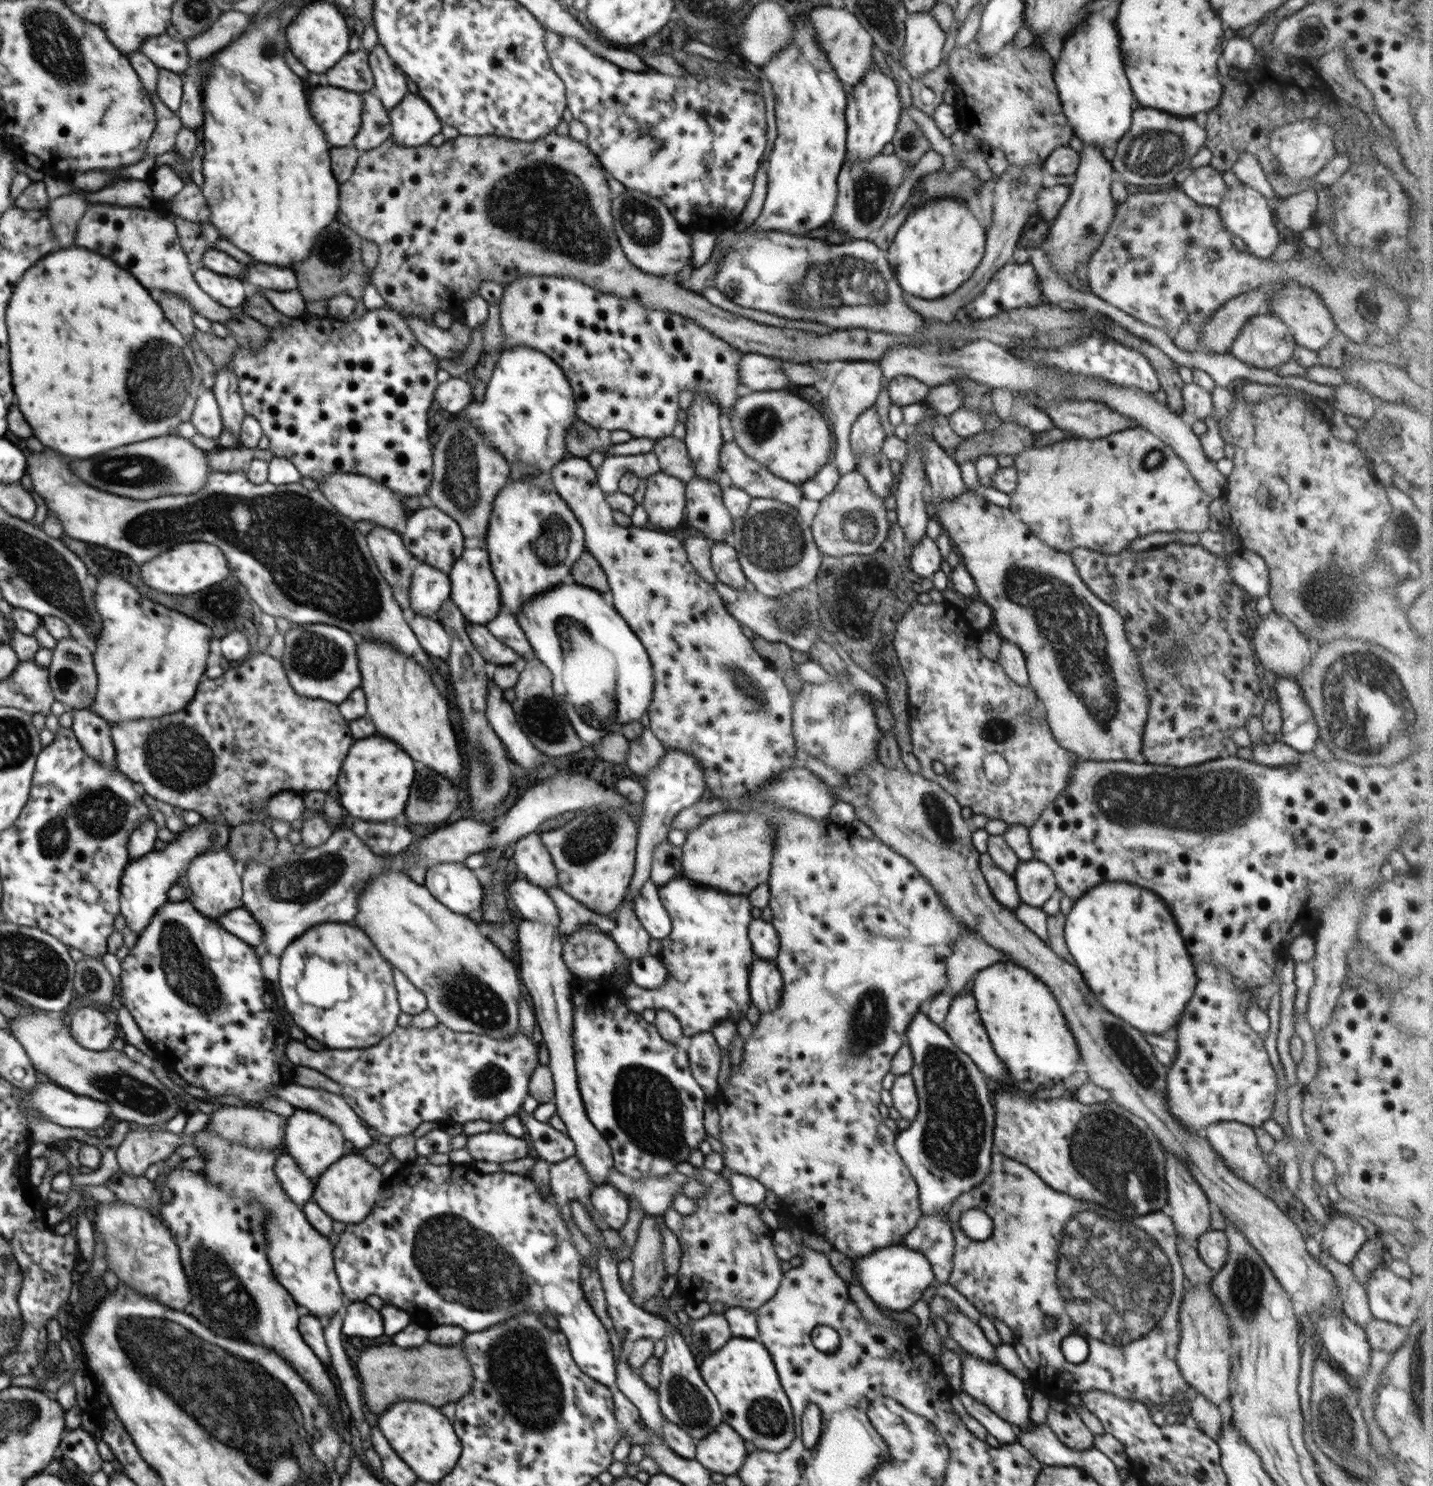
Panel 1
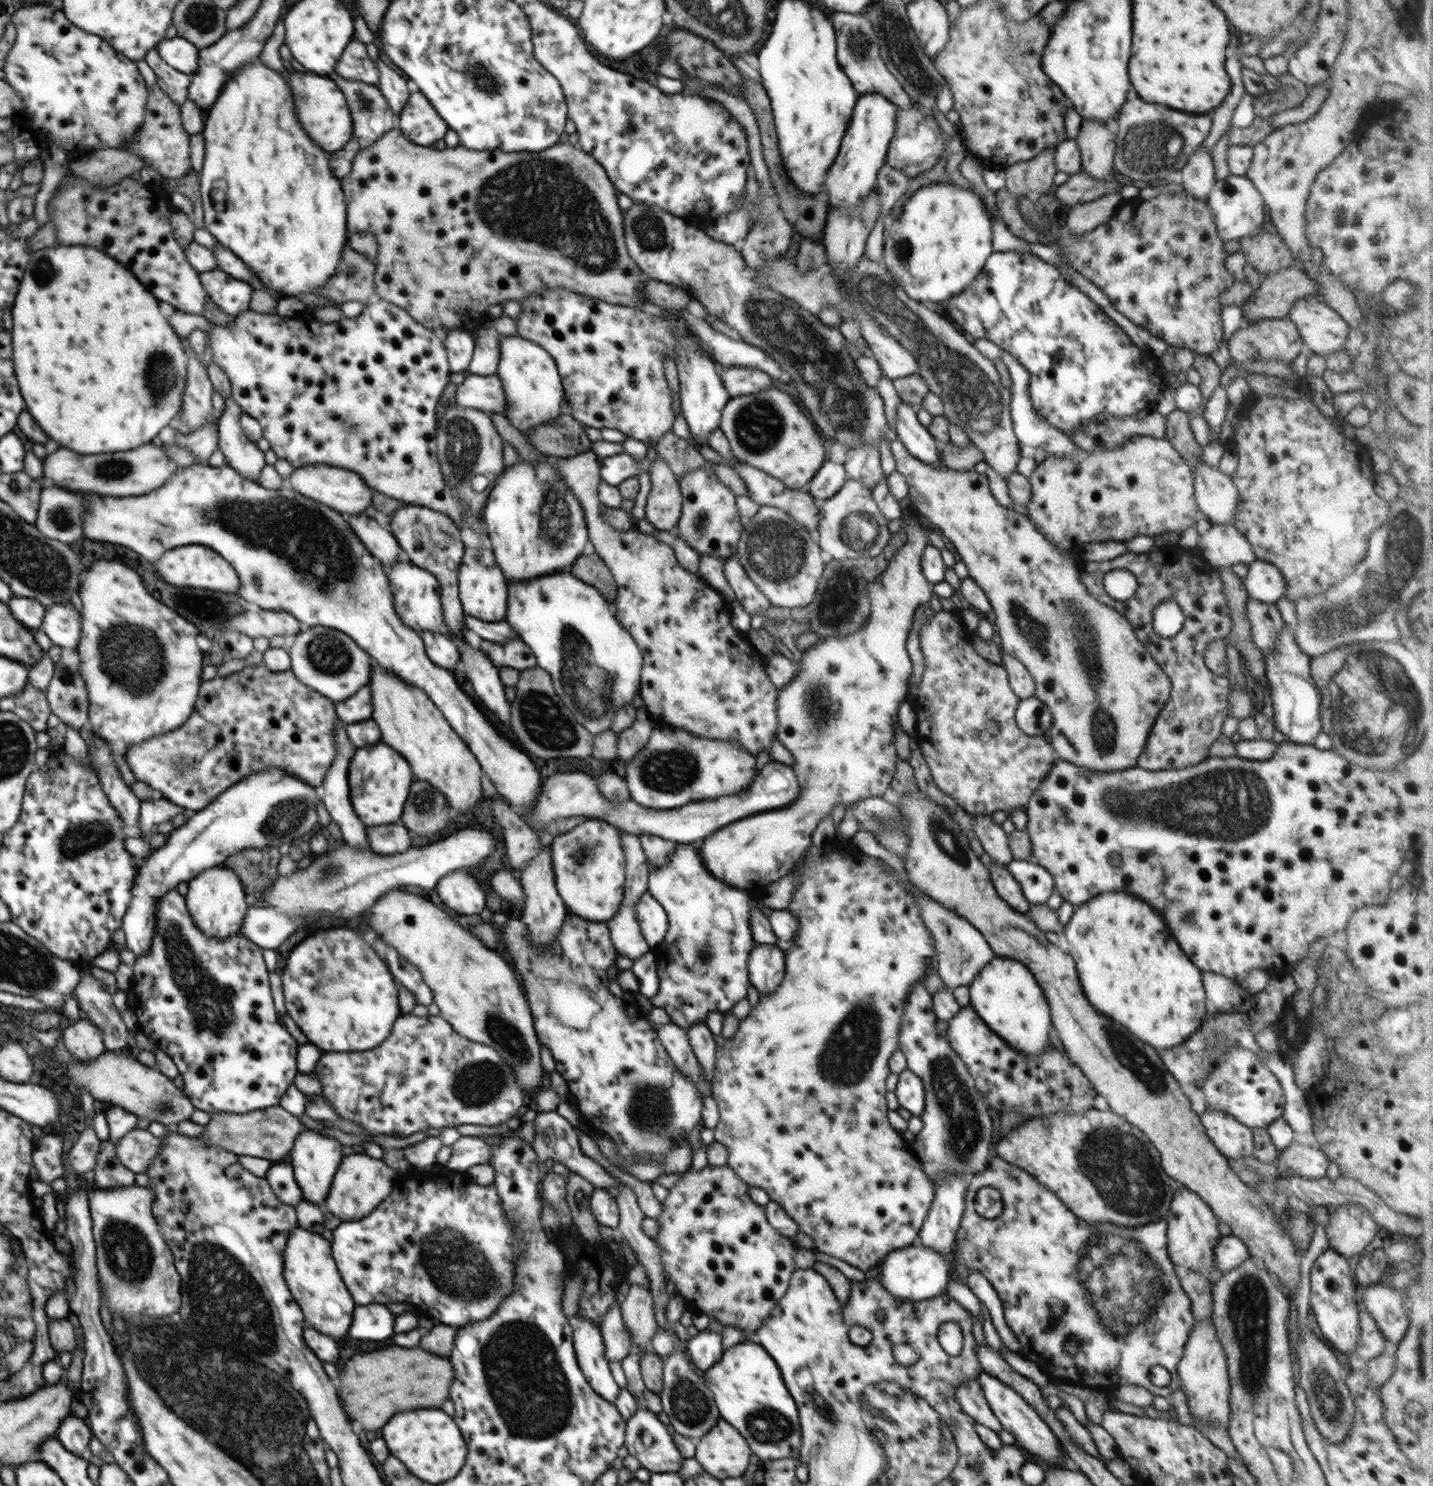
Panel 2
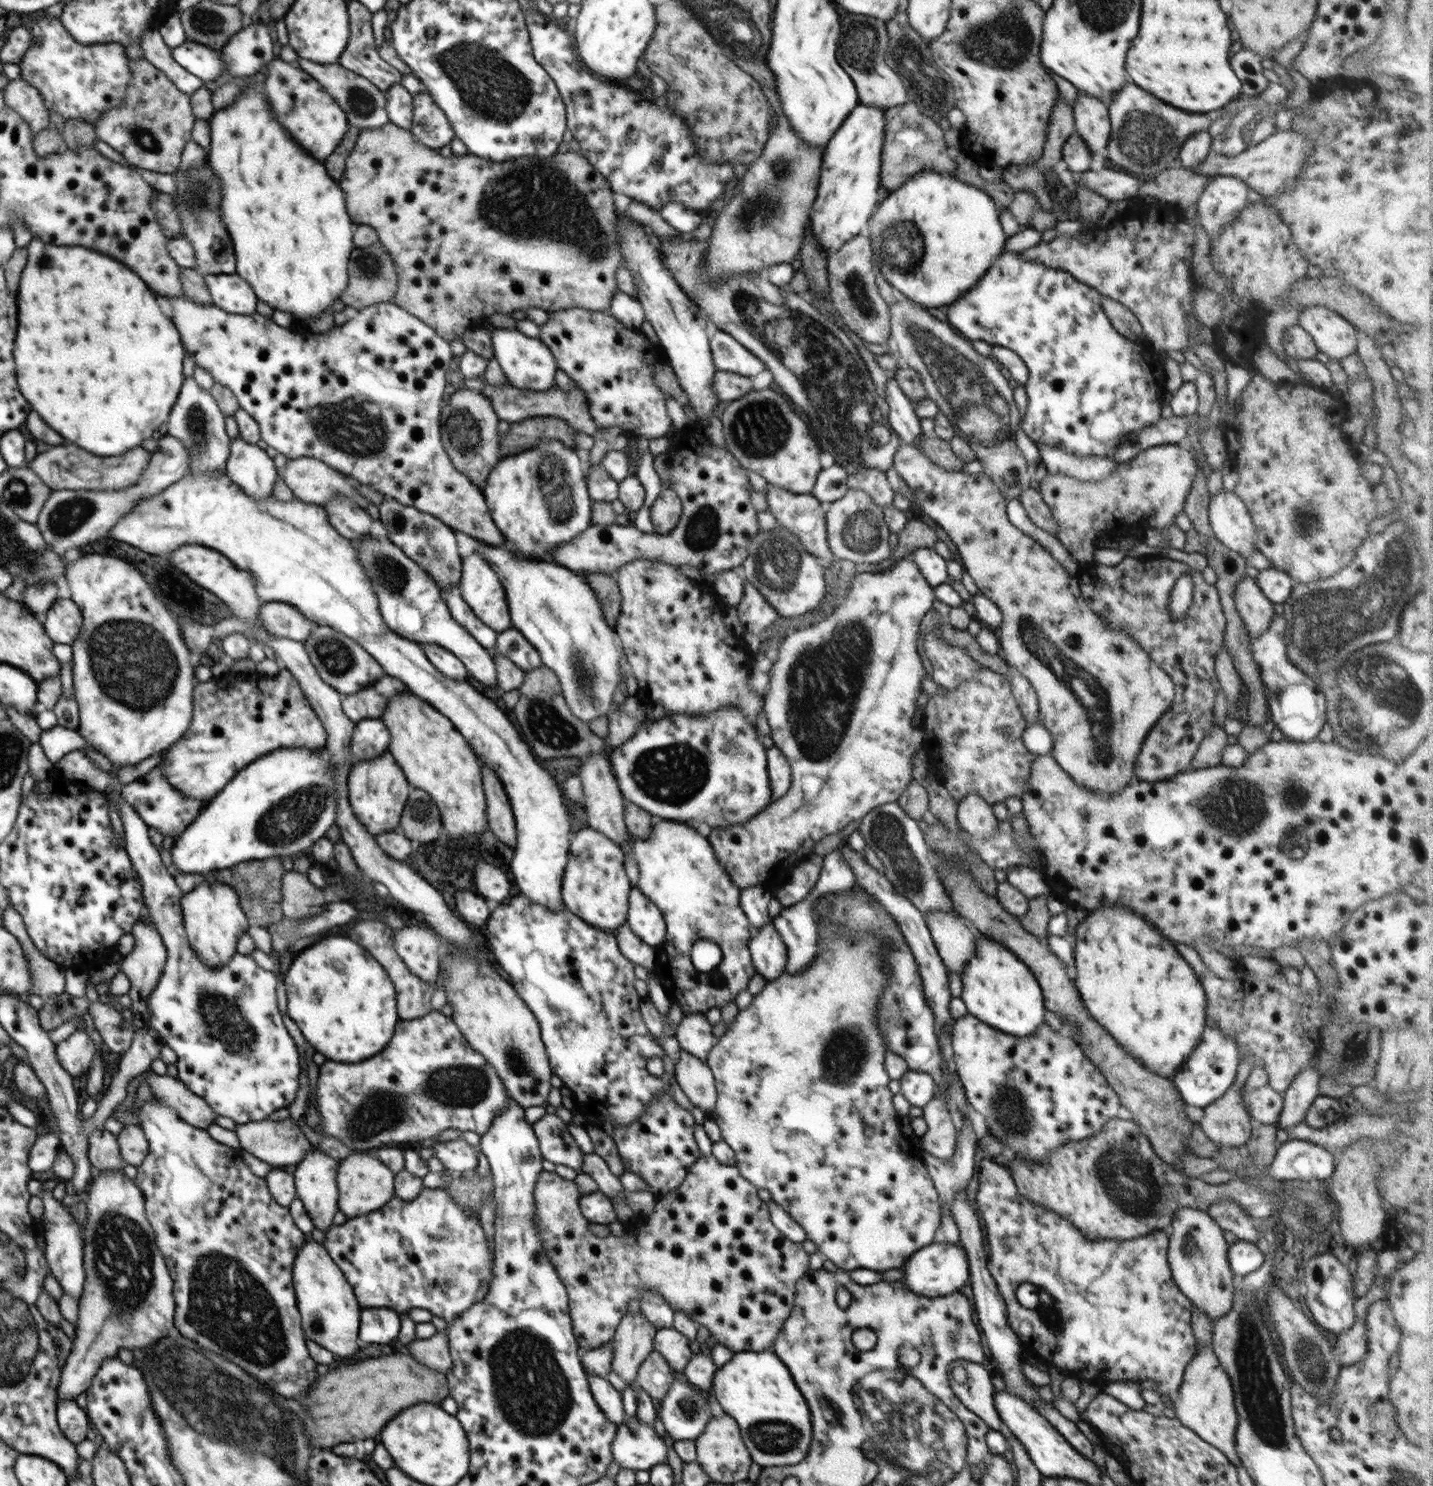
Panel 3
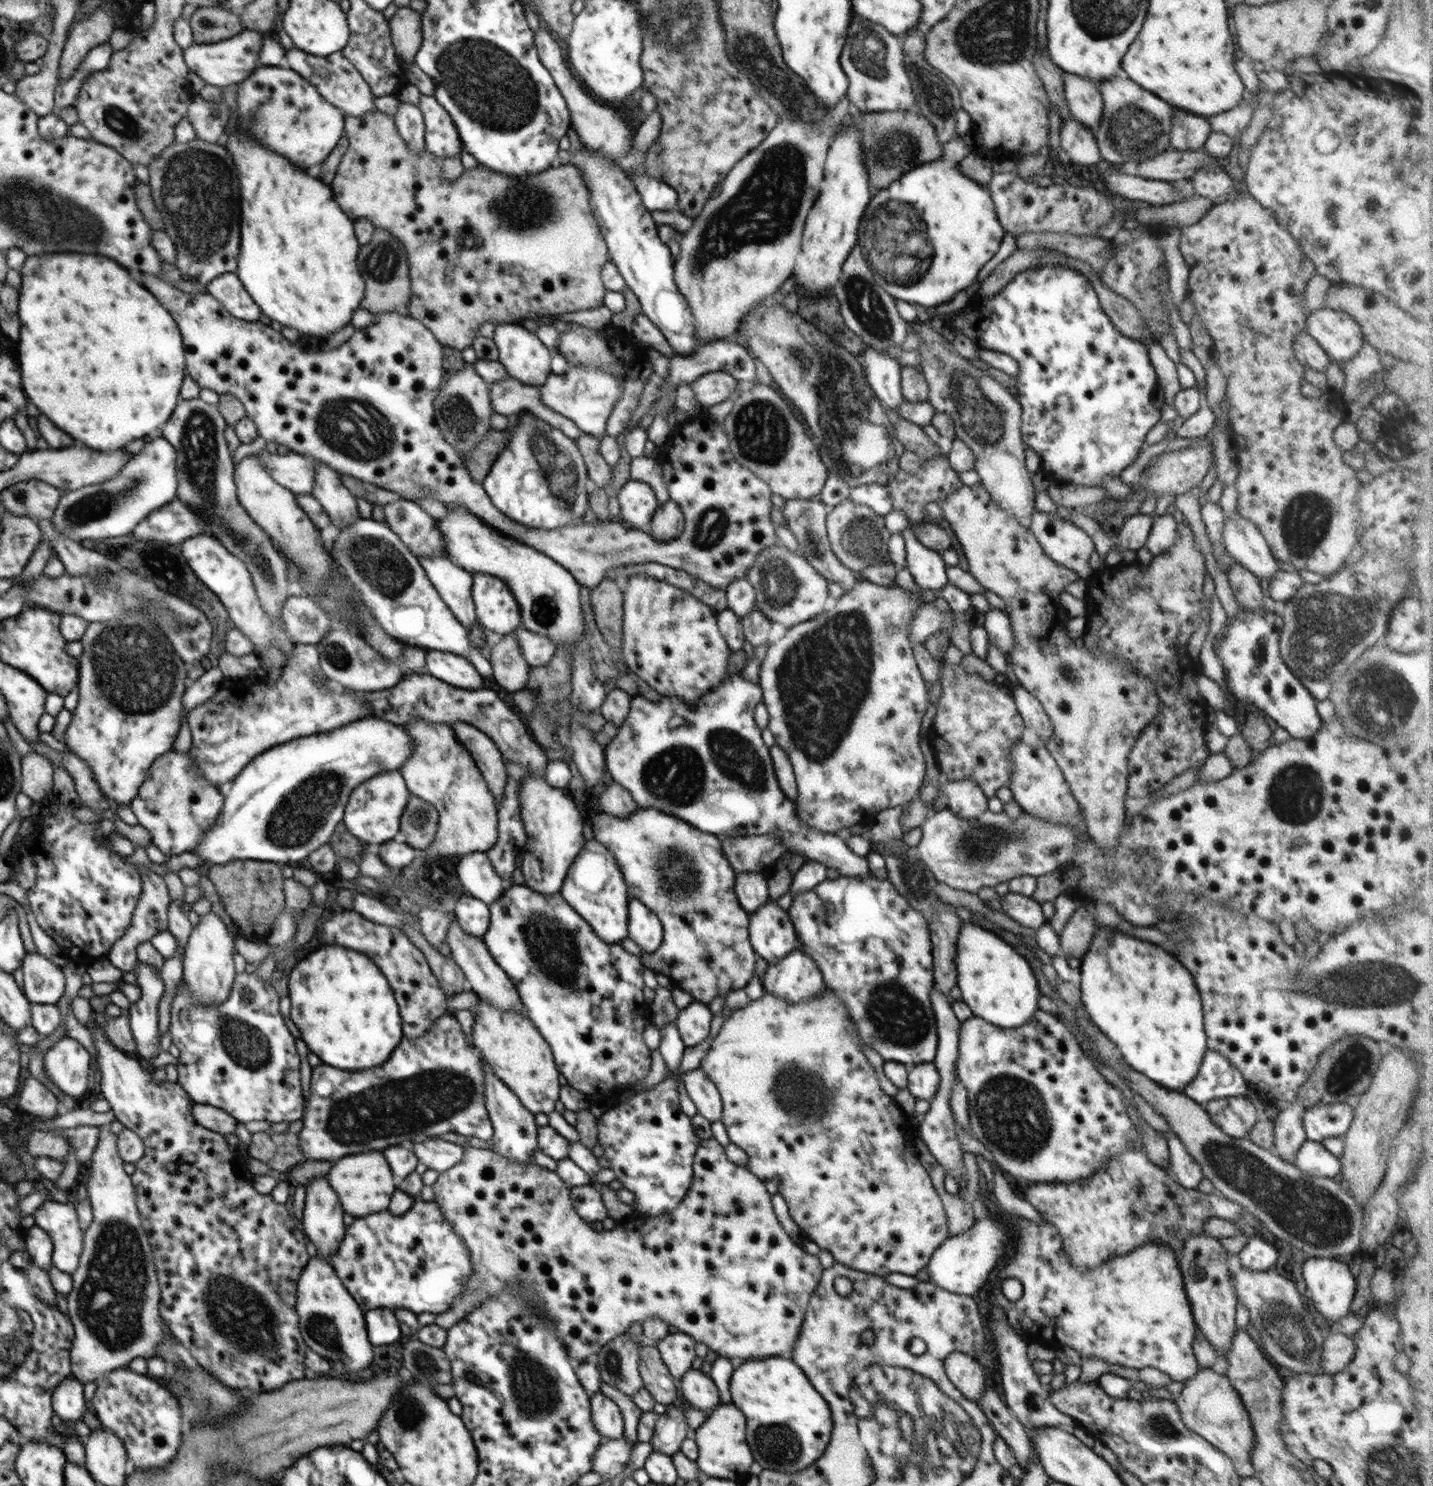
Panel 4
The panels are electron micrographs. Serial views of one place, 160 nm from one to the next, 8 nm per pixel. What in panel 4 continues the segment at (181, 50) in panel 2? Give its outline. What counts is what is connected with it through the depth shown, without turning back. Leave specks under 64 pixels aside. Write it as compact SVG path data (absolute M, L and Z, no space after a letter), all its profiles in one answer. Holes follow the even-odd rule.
M244 30L240 34L215 42L196 44L183 49L183 57L190 71L195 72L207 85L226 87L246 80L258 67L263 35L259 31Z

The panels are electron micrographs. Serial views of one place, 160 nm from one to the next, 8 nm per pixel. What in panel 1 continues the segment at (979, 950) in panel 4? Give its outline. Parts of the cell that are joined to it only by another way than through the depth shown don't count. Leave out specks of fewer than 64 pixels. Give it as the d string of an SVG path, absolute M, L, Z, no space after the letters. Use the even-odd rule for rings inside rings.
M1012 961L996 962L977 972L971 992L992 1046L1013 1078L1014 1089L1034 1093L1068 1080L1081 1058L1060 1005L1051 990Z

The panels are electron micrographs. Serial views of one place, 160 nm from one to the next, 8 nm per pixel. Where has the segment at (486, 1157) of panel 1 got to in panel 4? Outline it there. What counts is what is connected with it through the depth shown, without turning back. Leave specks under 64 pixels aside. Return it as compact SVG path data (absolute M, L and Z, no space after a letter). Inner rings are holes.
M427 1138L420 1142L412 1142L409 1147L420 1163L439 1174L458 1165L464 1154L464 1147L440 1138Z

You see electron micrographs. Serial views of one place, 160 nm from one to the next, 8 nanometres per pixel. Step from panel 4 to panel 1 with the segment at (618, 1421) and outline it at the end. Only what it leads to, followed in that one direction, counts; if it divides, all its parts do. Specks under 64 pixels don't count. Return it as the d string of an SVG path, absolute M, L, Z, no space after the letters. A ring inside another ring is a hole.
M414 1164L414 1176L412 1174L408 1174L408 1180L406 1182L402 1182L400 1178L394 1178L394 1184L392 1184L392 1188L388 1188L386 1190L386 1194L388 1194L388 1198L383 1198L380 1196L379 1200L375 1203L375 1206L370 1211L370 1214L358 1225L346 1225L344 1228L344 1232L339 1234L338 1245L333 1248L333 1265L335 1266L335 1273L338 1275L339 1285L341 1286L342 1293L348 1302L354 1301L366 1301L370 1296L378 1296L385 1305L394 1306L400 1310L406 1310L408 1314L410 1314L410 1318L414 1320L414 1322L418 1322L422 1328L426 1328L426 1330L430 1330L430 1328L434 1328L434 1326L440 1326L440 1324L444 1325L452 1325L452 1326L460 1326L464 1330L468 1330L470 1333L482 1332L482 1330L486 1330L486 1328L490 1328L490 1326L494 1326L503 1320L509 1319L510 1317L515 1317L520 1313L552 1313L557 1319L559 1328L558 1330L562 1331L568 1339L569 1349L571 1355L573 1356L574 1362L579 1365L580 1370L587 1374L590 1378L597 1380L600 1384L607 1386L610 1390L616 1390L617 1384L617 1376L614 1362L614 1352L612 1351L612 1344L610 1343L610 1336L608 1335L608 1330L602 1325L602 1321L596 1316L592 1307L588 1303L586 1299L586 1295L584 1295L583 1291L583 1282L581 1281L583 1276L585 1275L584 1266L582 1265L584 1262L583 1256L576 1250L574 1246L574 1241L572 1241L572 1235L570 1235L570 1231L568 1231L568 1227L566 1227L566 1223L564 1223L564 1219L562 1218L561 1212L558 1211L558 1207L556 1204L552 1202L552 1200L544 1199L542 1197L542 1193L538 1191L538 1186L532 1183L532 1180L528 1176L524 1175L516 1175L510 1174L508 1172L498 1172L496 1174L478 1174L478 1172L474 1172L474 1170L470 1170L470 1168L466 1168L465 1166L460 1166L460 1180L458 1180L458 1176L452 1176L450 1180L448 1180L448 1174L450 1174L450 1166L448 1164L444 1164L444 1166L432 1166L432 1164L428 1164L428 1166L418 1166L418 1164Z

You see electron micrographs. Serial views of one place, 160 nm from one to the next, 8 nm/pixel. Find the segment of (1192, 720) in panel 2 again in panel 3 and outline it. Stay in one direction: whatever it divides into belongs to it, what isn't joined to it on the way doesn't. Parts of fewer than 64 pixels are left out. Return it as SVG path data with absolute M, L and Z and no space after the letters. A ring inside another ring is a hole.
M1126 555L1122 559L1120 563L1117 565L1106 566L1096 563L1094 560L1088 560L1086 563L1080 564L1077 572L1076 578L1079 580L1079 587L1081 590L1081 595L1088 603L1088 606L1095 611L1096 614L1099 614L1108 622L1108 626L1113 628L1113 630L1122 630L1124 633L1129 634L1135 641L1142 647L1142 650L1148 654L1148 656L1166 673L1169 674L1169 677L1172 679L1172 683L1175 685L1175 698L1170 709L1166 711L1166 713L1160 718L1159 722L1156 722L1156 725L1150 730L1147 734L1147 737L1144 739L1142 750L1140 750L1140 754L1138 754L1138 758L1136 758L1135 766L1134 766L1134 774L1135 779L1144 780L1146 782L1156 782L1169 779L1174 775L1185 771L1190 764L1192 764L1194 760L1194 756L1196 756L1196 752L1200 747L1202 739L1206 736L1206 733L1212 730L1212 725L1216 726L1214 723L1214 702L1216 702L1216 694L1218 694L1218 690L1220 690L1220 682L1218 681L1218 677L1215 671L1215 660L1221 646L1224 645L1223 636L1225 635L1227 618L1225 617L1222 603L1219 598L1219 592L1215 585L1210 585L1204 581L1204 577L1202 577L1202 572L1192 570L1185 563L1169 559L1168 556L1160 555L1160 556L1143 556L1143 557L1129 557ZM1190 573L1192 575L1193 580L1193 595L1192 595L1192 604L1189 606L1189 609L1186 611L1186 614L1182 618L1173 619L1171 614L1169 613L1169 604L1172 589L1176 584L1176 581L1183 575Z

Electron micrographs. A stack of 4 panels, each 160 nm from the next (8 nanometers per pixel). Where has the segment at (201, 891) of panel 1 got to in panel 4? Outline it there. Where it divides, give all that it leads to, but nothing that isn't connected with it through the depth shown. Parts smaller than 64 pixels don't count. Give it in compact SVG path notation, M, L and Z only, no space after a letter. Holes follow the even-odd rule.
M212 911L204 917L194 918L194 925L185 944L183 954L183 981L187 983L187 989L191 992L193 1000L199 1004L219 1004L224 1002L232 992L232 985L235 981L235 942L242 934L238 931L230 933L226 924Z

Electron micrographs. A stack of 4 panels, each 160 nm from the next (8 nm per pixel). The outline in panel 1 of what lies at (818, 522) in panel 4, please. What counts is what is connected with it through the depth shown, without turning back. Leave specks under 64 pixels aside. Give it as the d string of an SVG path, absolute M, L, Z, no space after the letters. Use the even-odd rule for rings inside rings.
M734 441L724 443L720 449L720 454L720 466L726 474L729 474L734 487L744 490L751 498L778 500L797 509L803 499L803 494L798 484L794 485L778 475L772 474L772 471L750 458Z

